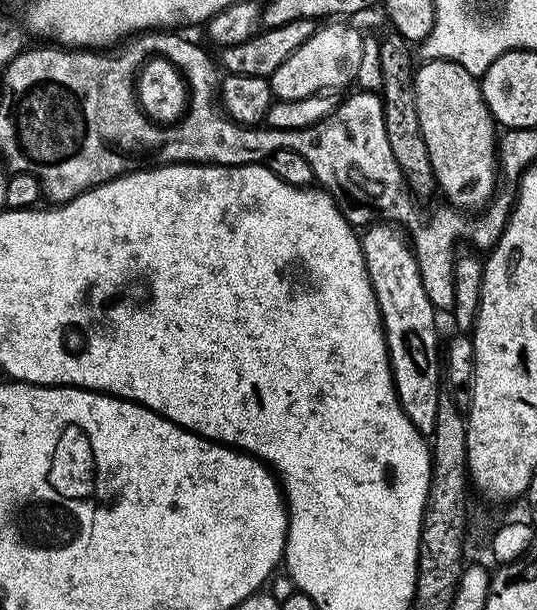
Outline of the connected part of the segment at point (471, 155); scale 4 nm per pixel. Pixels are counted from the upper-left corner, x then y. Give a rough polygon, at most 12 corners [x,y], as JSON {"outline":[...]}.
{"outline":[[447,59],[414,72],[437,190],[481,212],[500,180],[482,84]]}

